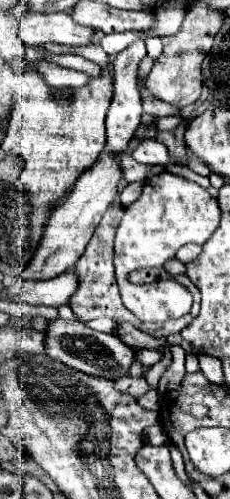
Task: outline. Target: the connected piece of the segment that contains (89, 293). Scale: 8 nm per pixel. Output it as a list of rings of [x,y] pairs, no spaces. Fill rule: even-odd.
[[[110,206],[110,208],[108,208],[108,212],[104,214],[102,222],[100,222],[98,228],[94,230],[94,236],[90,238],[84,254],[76,260],[72,272],[78,276],[78,290],[70,296],[70,302],[68,302],[68,304],[70,304],[72,312],[76,314],[76,318],[82,320],[82,322],[94,320],[94,318],[100,318],[100,316],[106,316],[106,318],[110,318],[110,320],[114,320],[114,322],[130,322],[132,326],[140,328],[142,332],[146,332],[146,334],[150,334],[150,336],[154,336],[154,338],[166,338],[166,336],[170,336],[170,334],[182,332],[182,328],[188,326],[188,324],[198,316],[201,302],[200,291],[187,275],[182,276],[182,278],[176,278],[176,280],[182,280],[182,284],[192,293],[192,296],[194,296],[194,306],[192,306],[190,312],[188,312],[184,318],[180,318],[180,320],[164,322],[164,324],[144,324],[144,322],[140,322],[136,316],[132,316],[132,314],[124,308],[124,304],[122,304],[122,300],[120,300],[120,292],[118,292],[118,285],[116,278],[114,278],[114,266],[112,266],[112,244],[114,244],[116,228],[118,228],[118,224],[120,224],[120,220],[122,220],[122,216],[124,216],[122,210],[124,210],[122,206]]]

